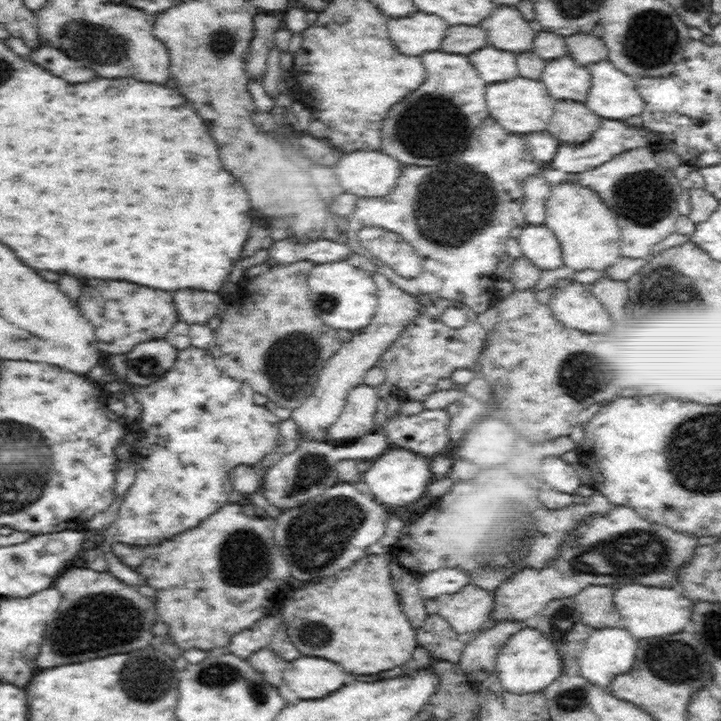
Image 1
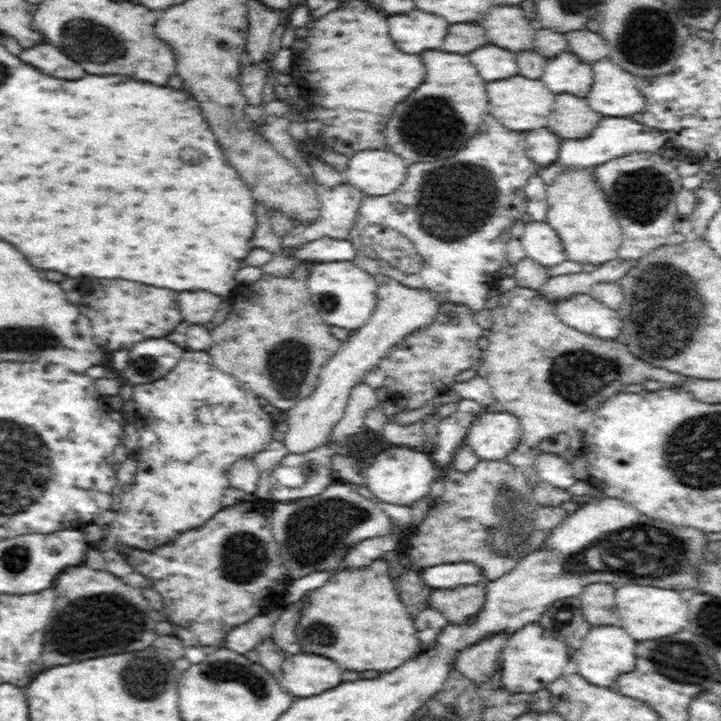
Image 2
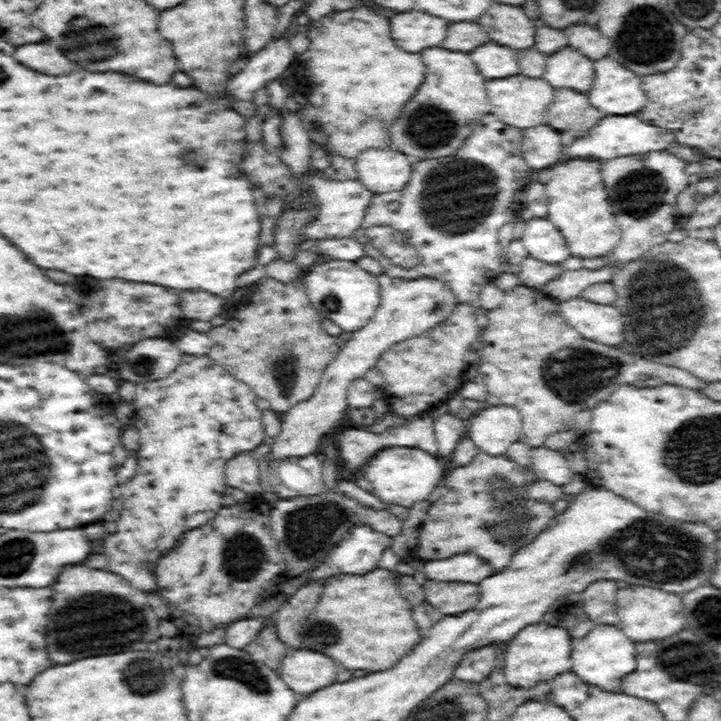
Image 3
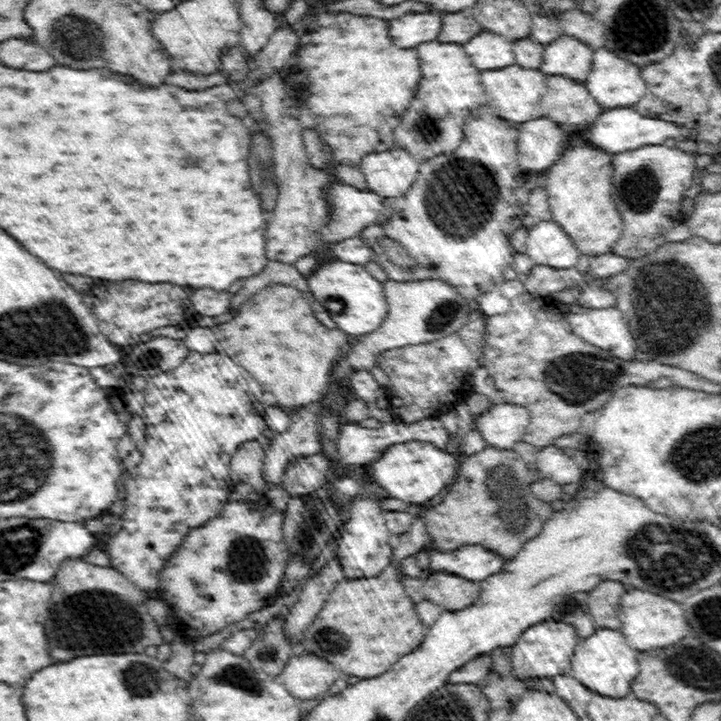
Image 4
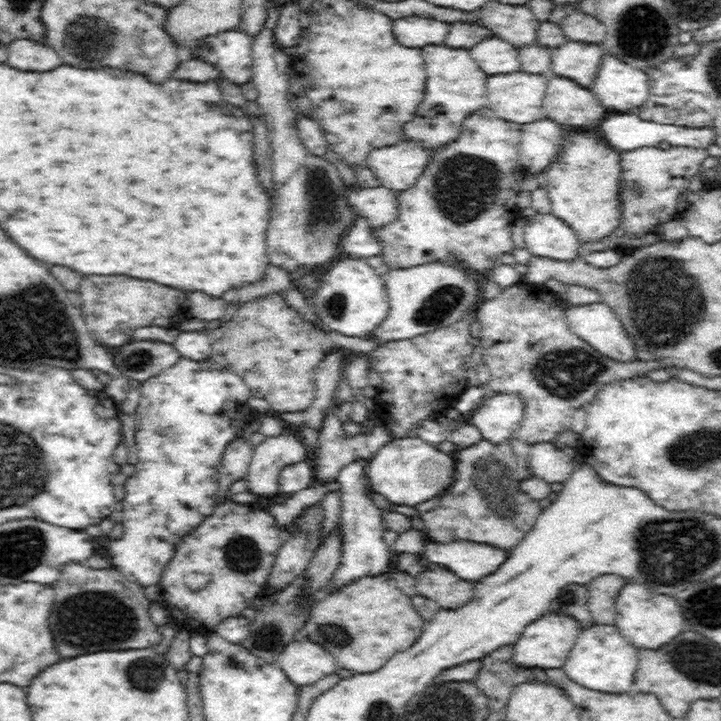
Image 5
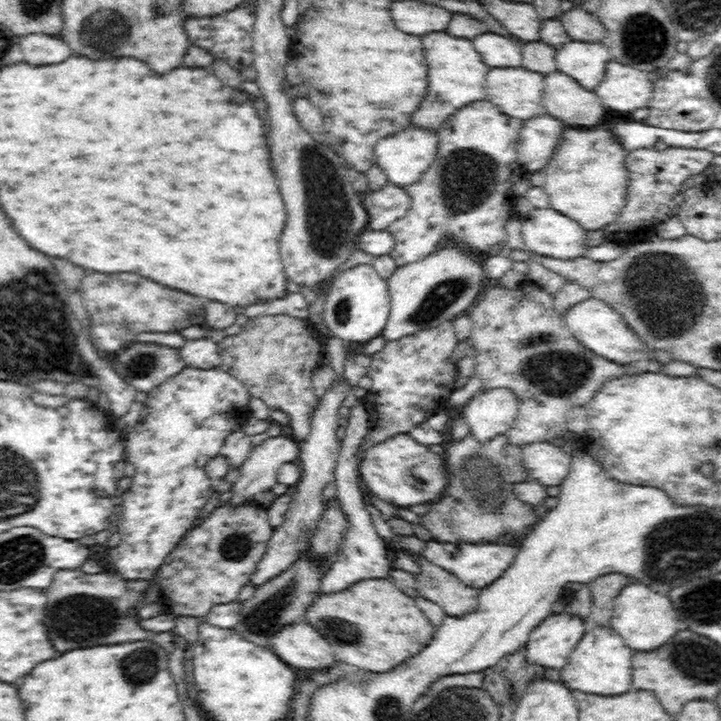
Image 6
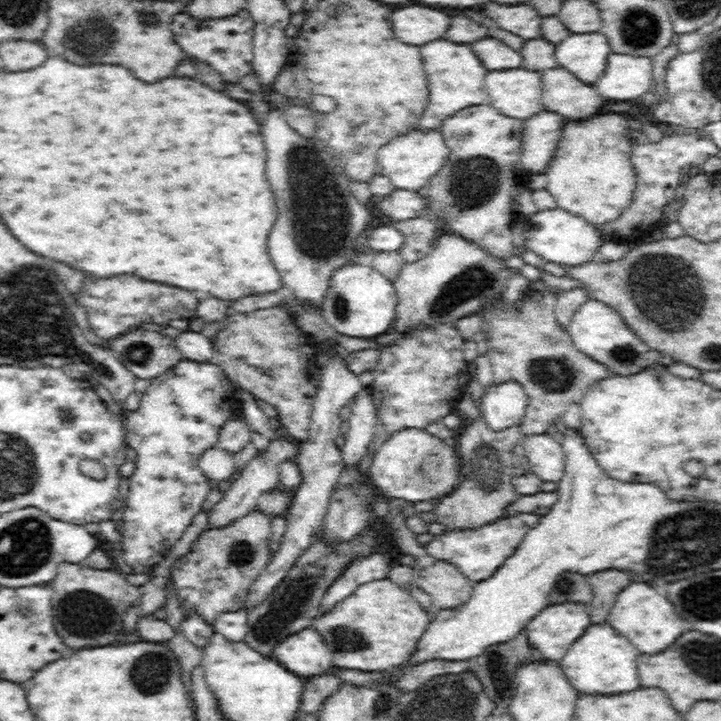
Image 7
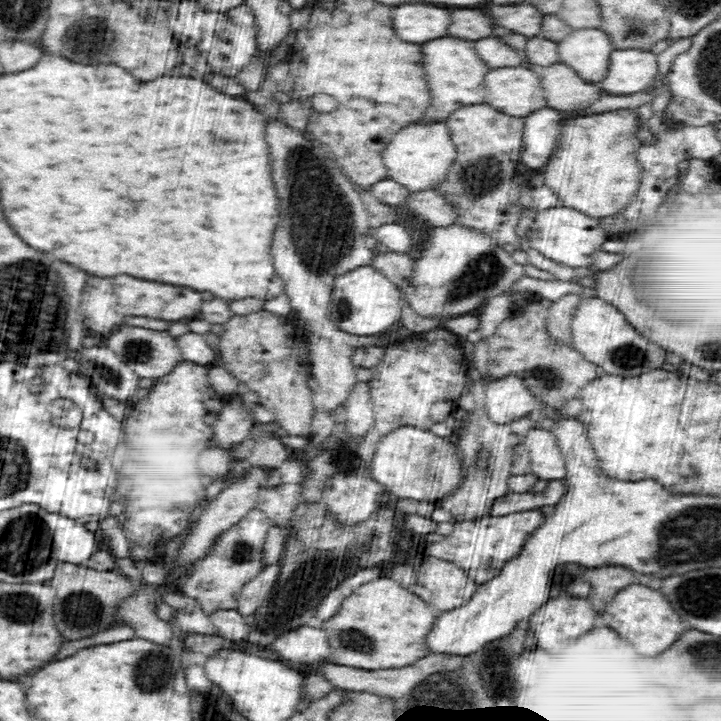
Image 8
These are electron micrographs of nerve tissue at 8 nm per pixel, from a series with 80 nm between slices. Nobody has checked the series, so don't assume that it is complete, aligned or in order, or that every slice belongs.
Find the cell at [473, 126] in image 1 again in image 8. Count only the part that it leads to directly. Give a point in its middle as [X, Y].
[456, 75]

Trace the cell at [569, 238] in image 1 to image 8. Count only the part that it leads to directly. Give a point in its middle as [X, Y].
[594, 173]

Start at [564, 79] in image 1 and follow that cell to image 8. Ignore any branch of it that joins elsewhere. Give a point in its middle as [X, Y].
[587, 52]

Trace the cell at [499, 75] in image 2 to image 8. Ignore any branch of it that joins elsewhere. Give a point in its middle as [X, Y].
[497, 55]

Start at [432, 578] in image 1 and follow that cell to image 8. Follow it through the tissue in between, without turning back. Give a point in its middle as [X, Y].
[480, 550]

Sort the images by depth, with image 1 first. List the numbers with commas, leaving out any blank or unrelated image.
1, 2, 3, 4, 5, 6, 7, 8

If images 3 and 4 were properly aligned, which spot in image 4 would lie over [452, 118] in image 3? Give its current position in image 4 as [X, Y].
[448, 116]

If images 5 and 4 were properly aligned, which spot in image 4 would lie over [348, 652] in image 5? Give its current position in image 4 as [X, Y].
[350, 659]

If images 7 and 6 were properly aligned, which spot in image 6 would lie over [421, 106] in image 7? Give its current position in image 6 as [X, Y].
[421, 96]

